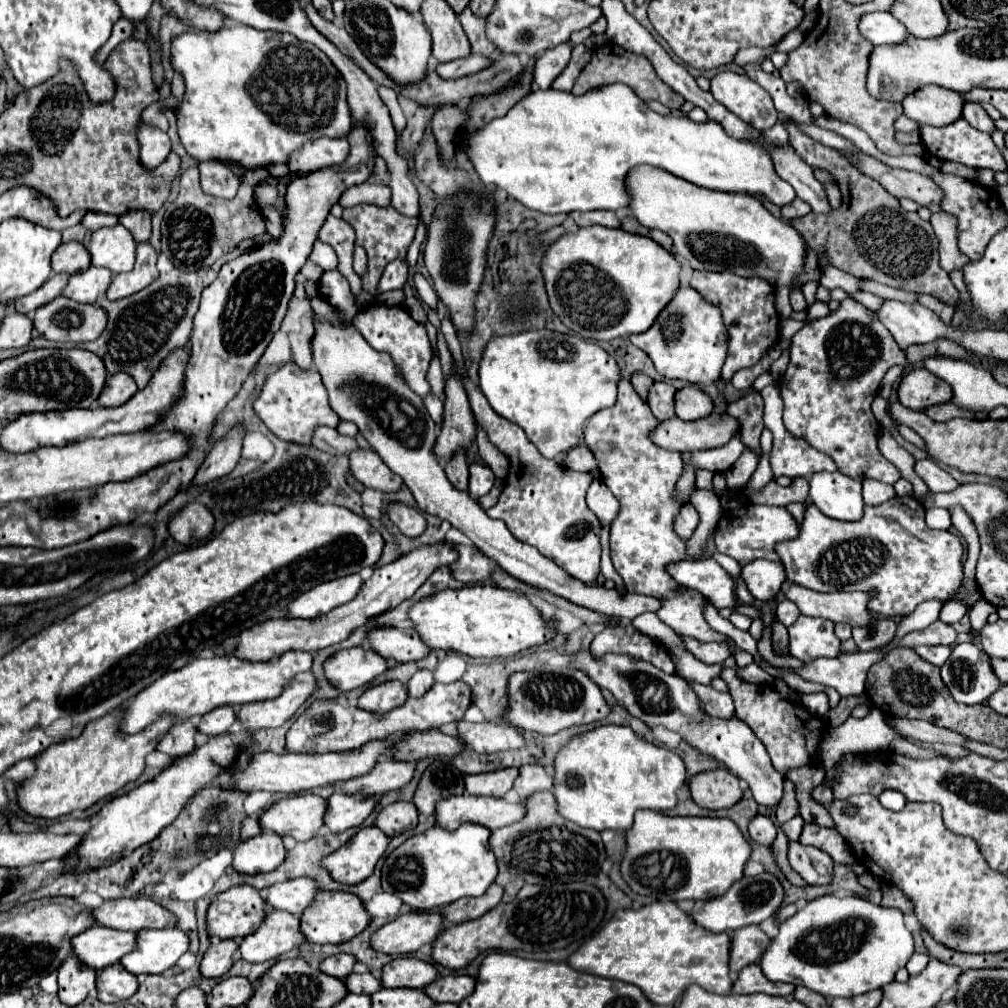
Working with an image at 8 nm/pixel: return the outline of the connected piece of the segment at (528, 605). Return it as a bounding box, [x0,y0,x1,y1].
[408,584,560,658]

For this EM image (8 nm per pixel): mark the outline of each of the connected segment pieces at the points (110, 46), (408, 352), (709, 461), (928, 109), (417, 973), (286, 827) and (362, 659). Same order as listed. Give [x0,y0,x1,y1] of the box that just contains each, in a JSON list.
[[96,18,134,64],[352,304,432,396],[692,434,744,474],[902,84,964,126],[382,956,438,988],[260,794,326,840],[324,648,388,690]]

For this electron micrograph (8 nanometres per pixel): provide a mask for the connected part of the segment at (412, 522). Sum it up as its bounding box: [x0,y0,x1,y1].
[388,504,426,538]

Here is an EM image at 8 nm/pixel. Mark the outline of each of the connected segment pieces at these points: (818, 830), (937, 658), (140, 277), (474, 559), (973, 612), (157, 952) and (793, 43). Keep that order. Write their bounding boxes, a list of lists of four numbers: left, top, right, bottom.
[[800,824,854,864],[914,646,950,666],[108,242,158,300],[448,544,496,584],[968,600,996,637],[120,926,190,974],[776,28,804,52]]

